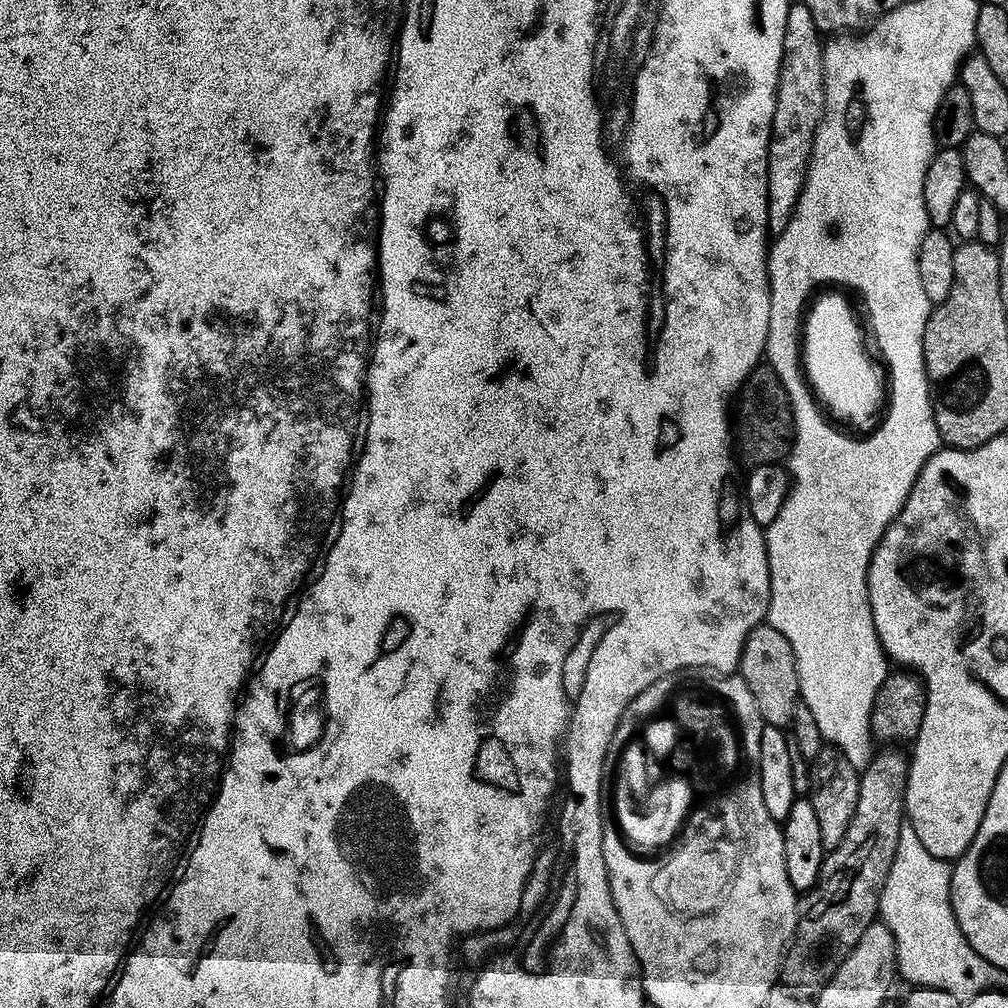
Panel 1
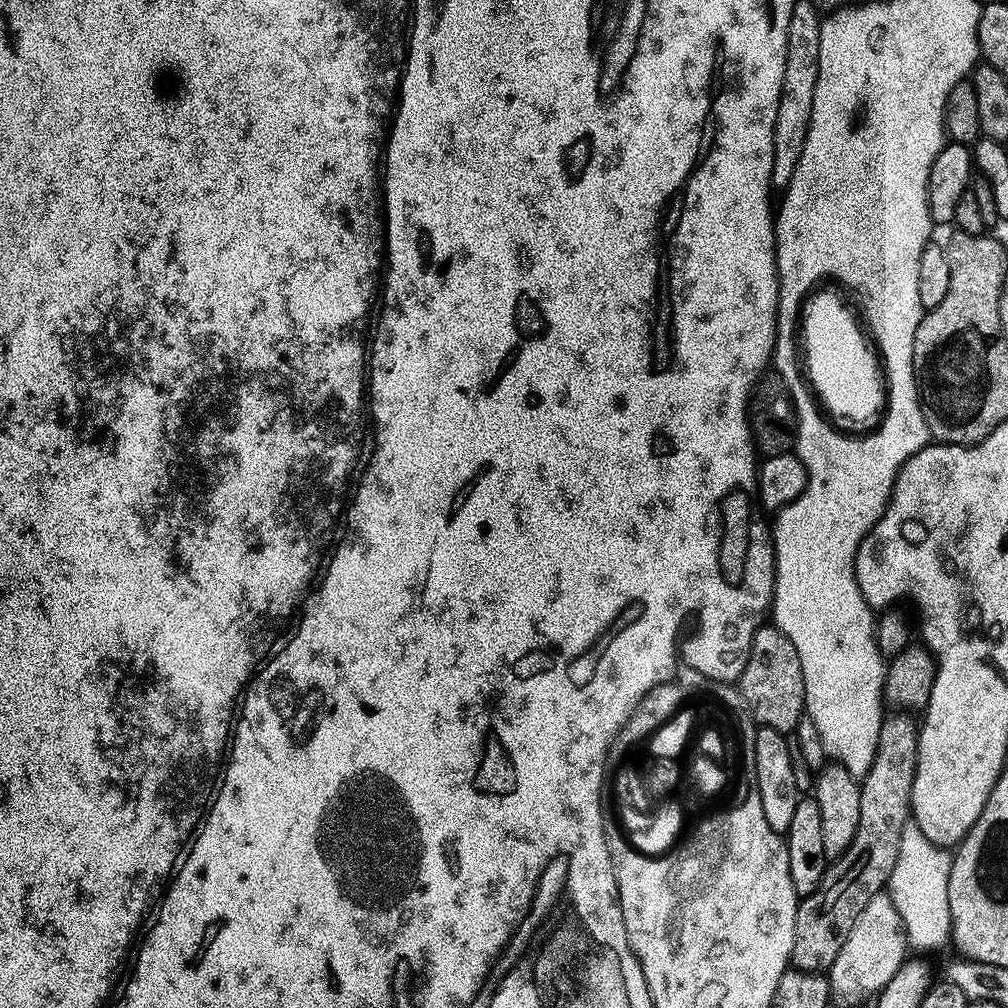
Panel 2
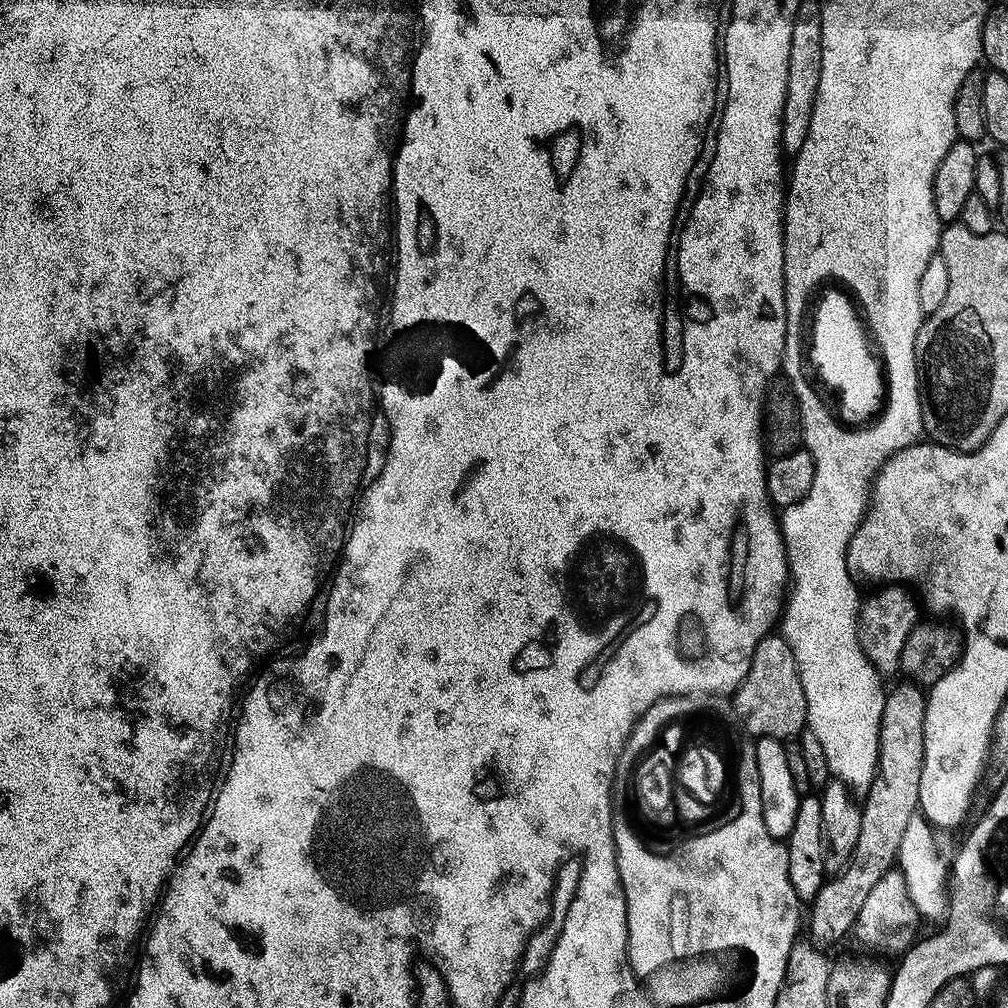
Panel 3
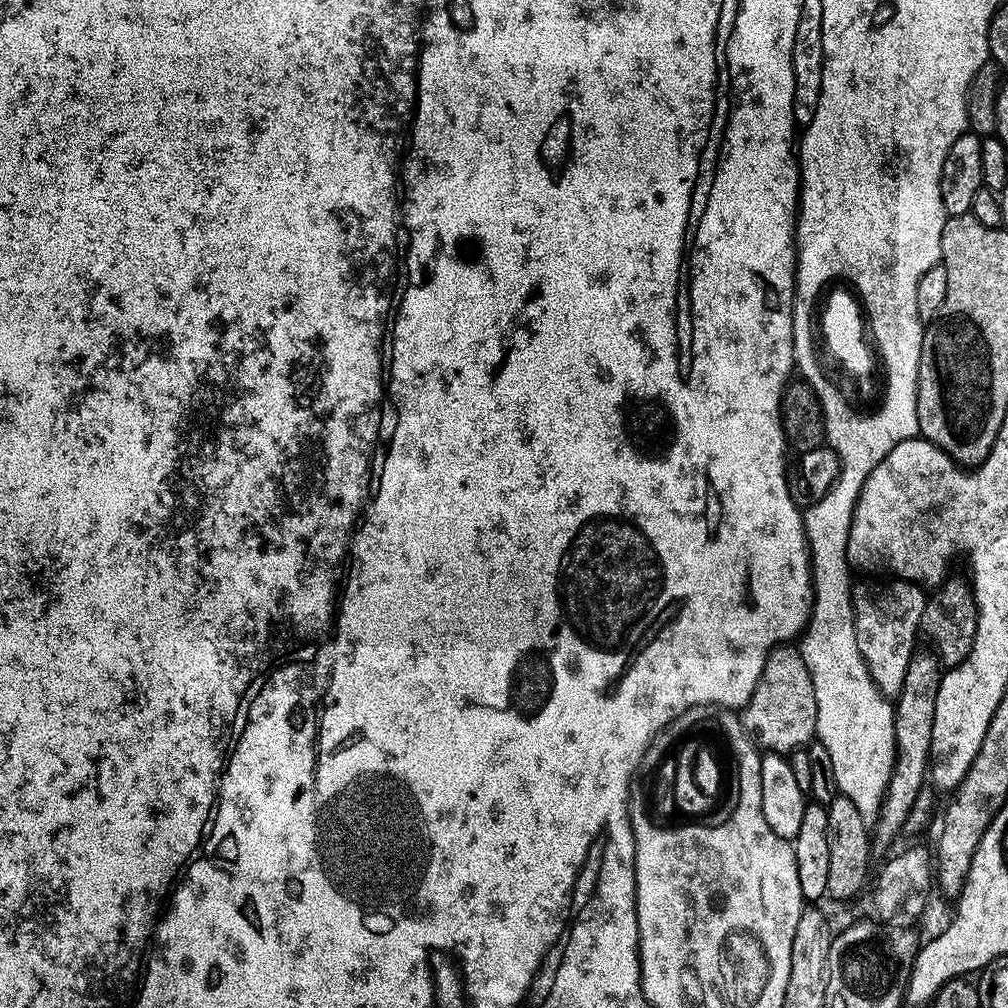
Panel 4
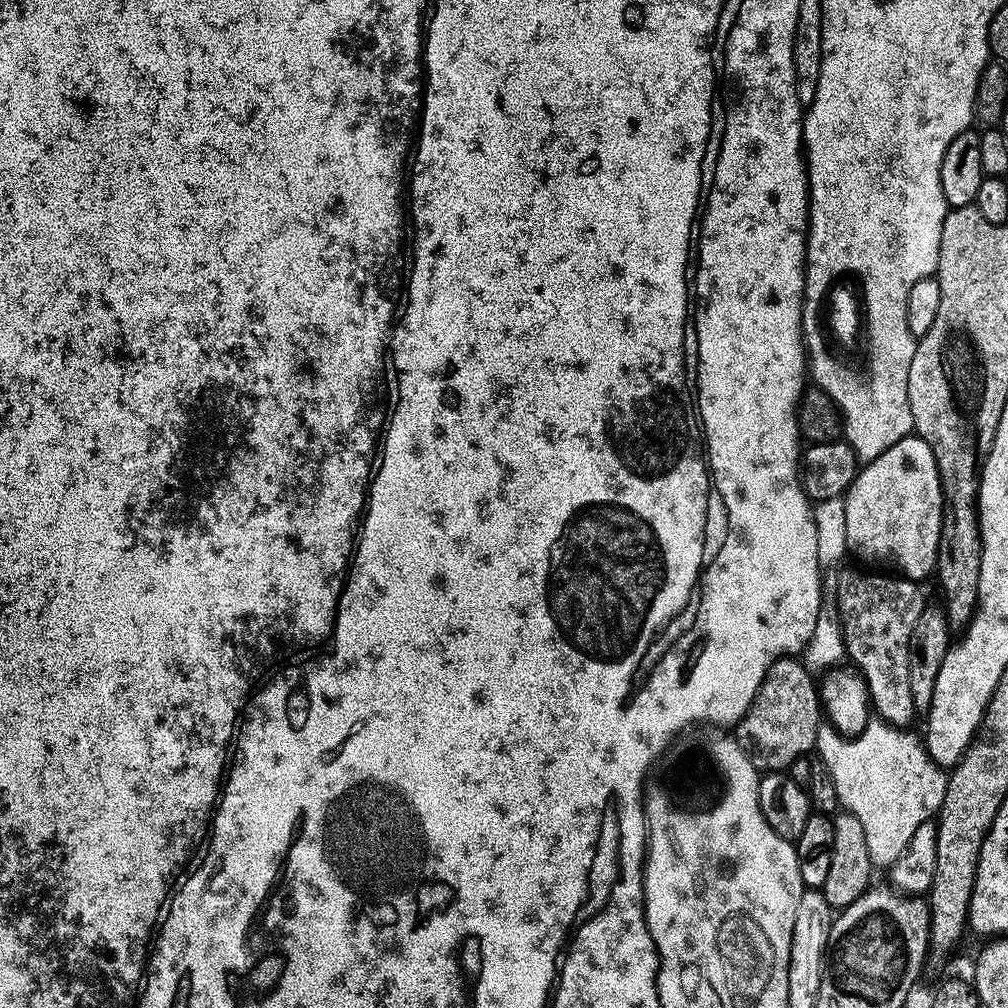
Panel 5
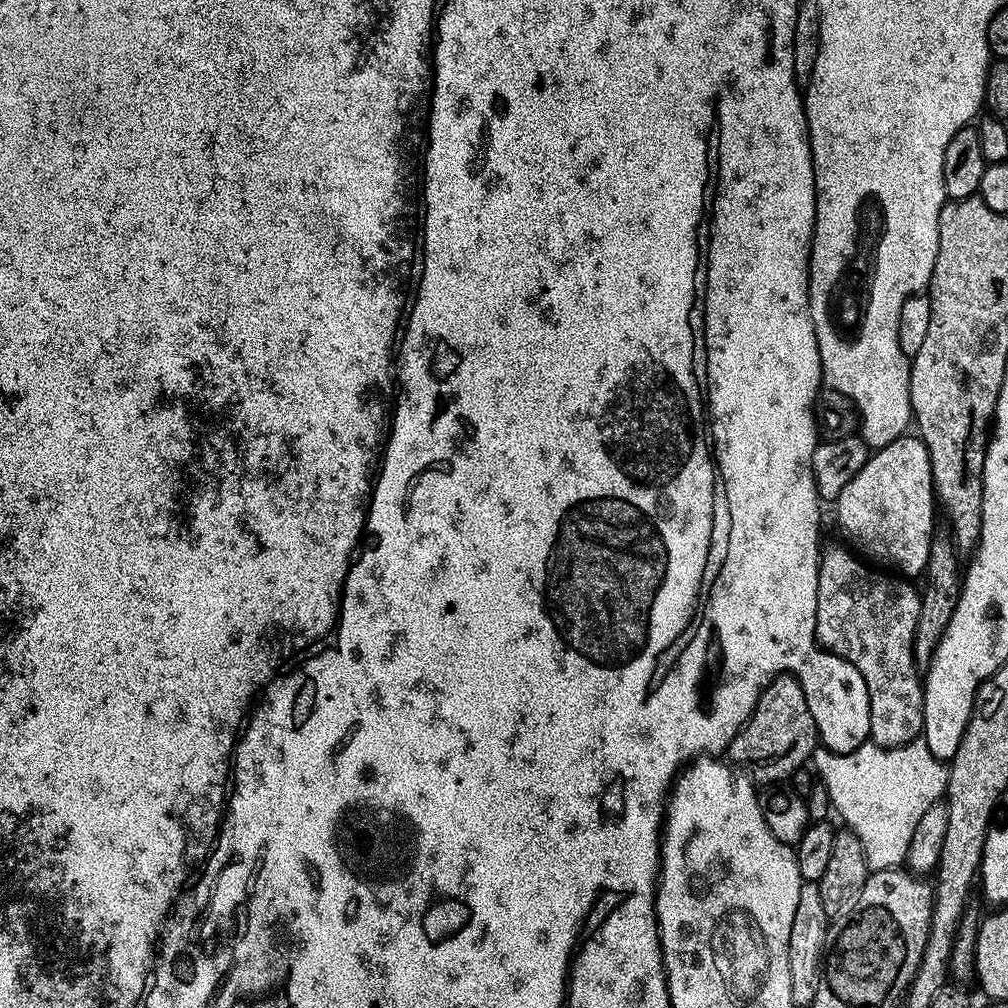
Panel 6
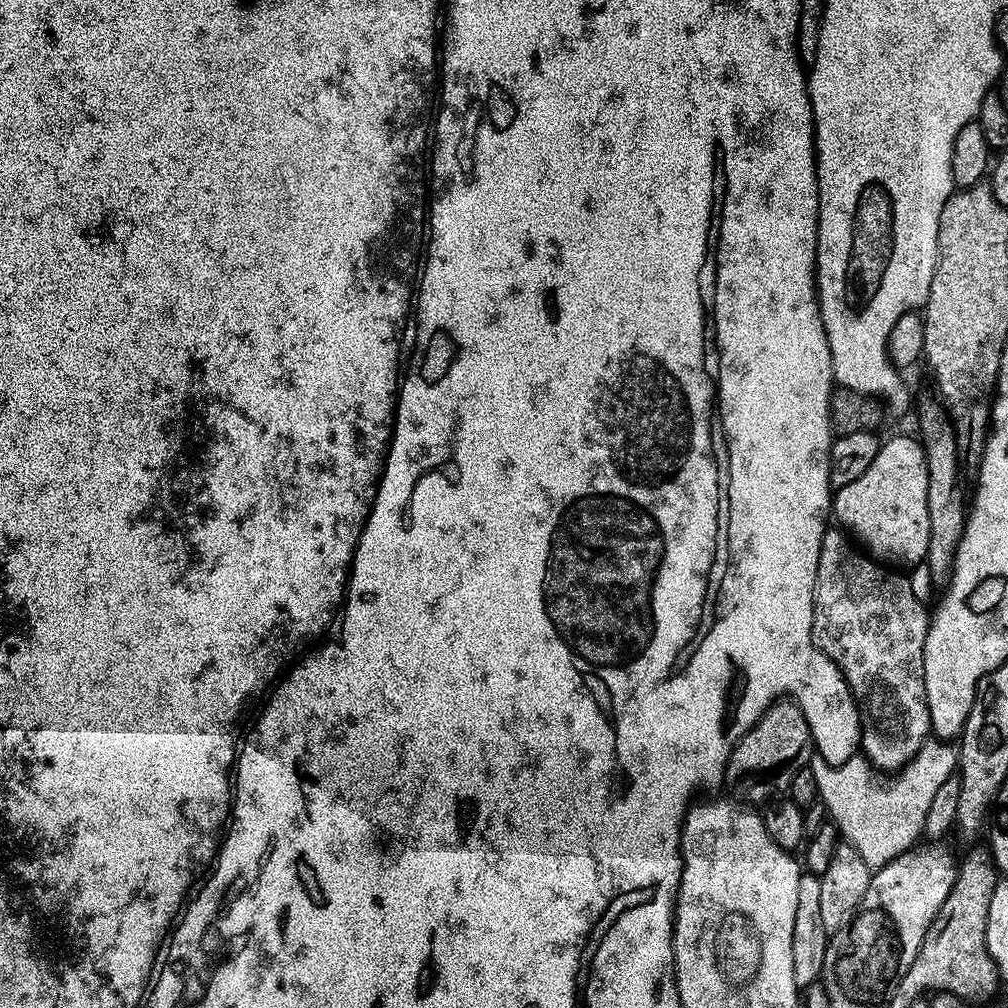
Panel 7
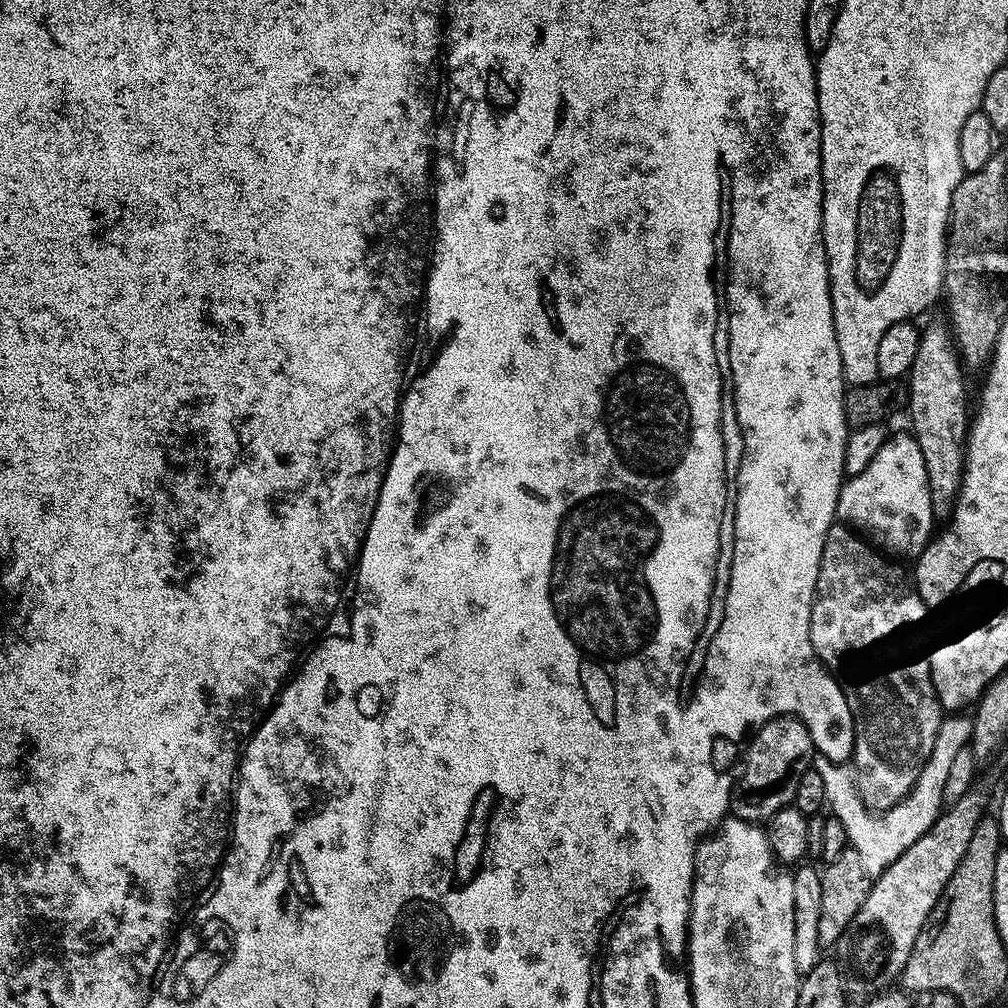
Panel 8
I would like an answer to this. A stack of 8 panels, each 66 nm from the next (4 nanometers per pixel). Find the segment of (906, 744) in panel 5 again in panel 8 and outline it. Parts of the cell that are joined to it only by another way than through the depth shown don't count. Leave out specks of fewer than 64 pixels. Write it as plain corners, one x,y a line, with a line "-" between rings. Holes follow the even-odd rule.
952,714
949,716
952,716
949,720
948,717
941,719
940,729
934,742
934,750
930,750
930,758
922,766
915,786
908,792
906,798
902,798
893,808
888,808
884,812
875,813
871,808
864,805
860,792
856,788
853,773
847,767
832,764
825,756
819,754
813,756
812,768
816,769
818,774
822,776
827,807
832,807
831,815
838,822
842,822
842,830
846,830
848,844
856,851
858,858
862,858
862,867
866,869
868,876
875,878
882,875
890,866
890,862
894,862
894,858
898,858
898,854
902,854
902,850
914,846
914,842
918,842
918,838
922,838
922,834
926,834
926,830
930,830
932,823
942,815
942,809
945,807
943,791
950,766
953,764
953,759
957,757
958,750
969,747
972,739
972,716
968,714

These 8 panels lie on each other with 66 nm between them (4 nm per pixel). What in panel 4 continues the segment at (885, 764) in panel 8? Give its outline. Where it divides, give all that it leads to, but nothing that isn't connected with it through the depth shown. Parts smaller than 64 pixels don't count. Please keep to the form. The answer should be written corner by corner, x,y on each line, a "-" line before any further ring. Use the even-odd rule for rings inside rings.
888,578
885,584
860,584
852,589
852,609
856,615
858,650
868,667
868,673
884,696
895,698
902,690
906,666
912,653
917,651
916,636
924,613
926,592
911,580

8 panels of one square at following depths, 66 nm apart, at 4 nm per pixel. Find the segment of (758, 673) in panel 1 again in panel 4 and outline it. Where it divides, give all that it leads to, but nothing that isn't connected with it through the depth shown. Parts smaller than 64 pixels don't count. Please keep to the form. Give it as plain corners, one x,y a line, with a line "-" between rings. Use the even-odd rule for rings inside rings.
782,644
766,658
762,674
742,709
744,728
765,753
789,754
813,743
818,706
814,702
814,682
799,647

